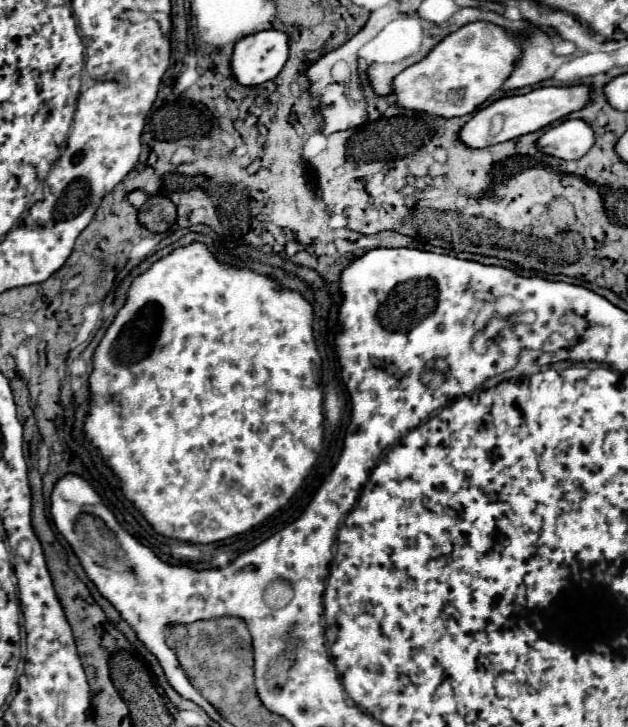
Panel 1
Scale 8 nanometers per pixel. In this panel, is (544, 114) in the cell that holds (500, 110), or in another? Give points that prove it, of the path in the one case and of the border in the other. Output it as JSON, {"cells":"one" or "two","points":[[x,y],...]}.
{"cells":"one","points":[[521,114]]}

